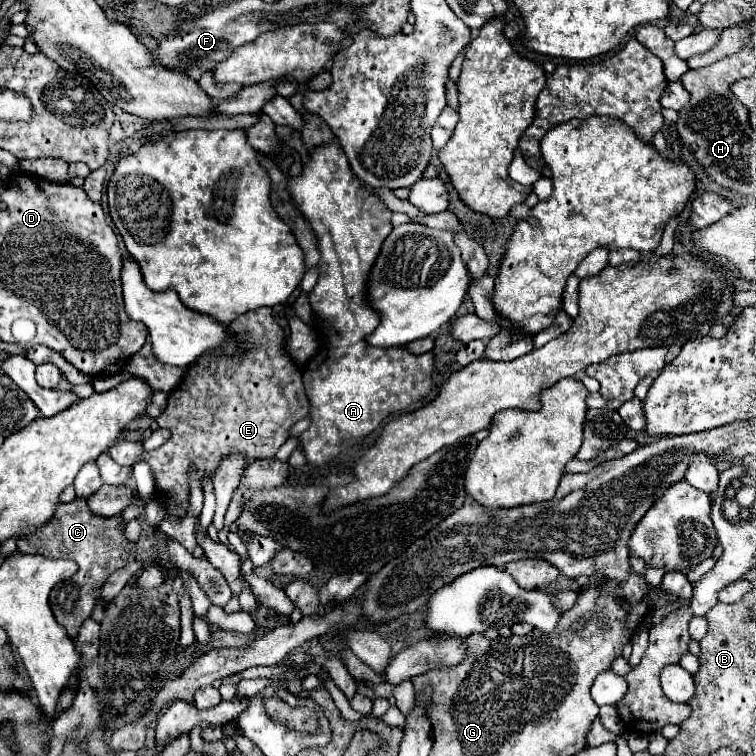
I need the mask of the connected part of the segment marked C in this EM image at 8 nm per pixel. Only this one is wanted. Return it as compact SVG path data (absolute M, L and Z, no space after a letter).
M74 498L68 504L60 504L54 518L38 532L18 540L18 552L42 554L46 558L70 558L78 564L76 574L64 582L58 582L50 594L50 608L56 616L56 622L68 630L72 640L76 640L82 622L92 614L96 606L98 588L112 572L136 558L136 544L126 538L124 526L126 522L122 520L122 514L110 518L96 516L88 508L86 498Z

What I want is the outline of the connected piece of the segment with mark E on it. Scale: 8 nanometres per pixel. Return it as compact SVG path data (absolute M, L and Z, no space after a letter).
M258 308L242 314L234 324L230 326L238 334L238 338L244 342L246 354L236 360L214 360L210 356L202 356L194 366L186 370L186 376L182 384L168 394L168 404L164 412L158 416L158 426L168 428L172 432L170 440L162 444L158 450L146 452L140 444L132 444L128 440L116 442L108 454L122 466L132 466L136 460L146 460L154 472L158 492L164 494L168 500L178 502L180 506L188 506L188 468L194 466L198 472L198 478L214 476L214 468L218 466L218 460L226 452L246 452L248 462L256 458L274 456L278 448L290 438L290 428L308 414L310 402L304 394L302 386L302 372L296 368L292 358L284 350L284 328L276 322L272 308Z

